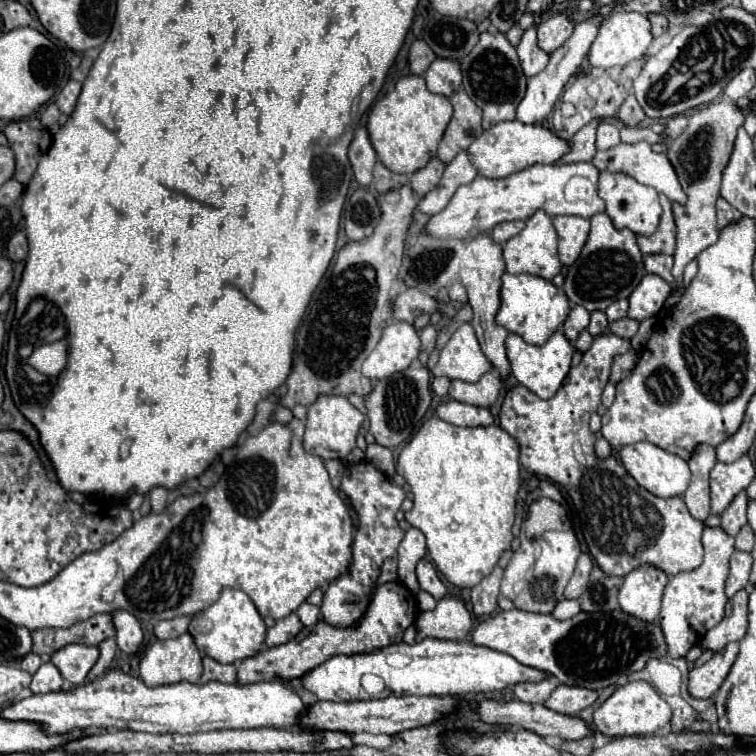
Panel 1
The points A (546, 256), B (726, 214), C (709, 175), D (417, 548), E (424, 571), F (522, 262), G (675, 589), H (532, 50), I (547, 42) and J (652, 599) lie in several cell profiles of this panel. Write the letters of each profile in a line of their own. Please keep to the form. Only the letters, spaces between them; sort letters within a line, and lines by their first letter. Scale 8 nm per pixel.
A F
B
C
D
E
G
H
I
J

